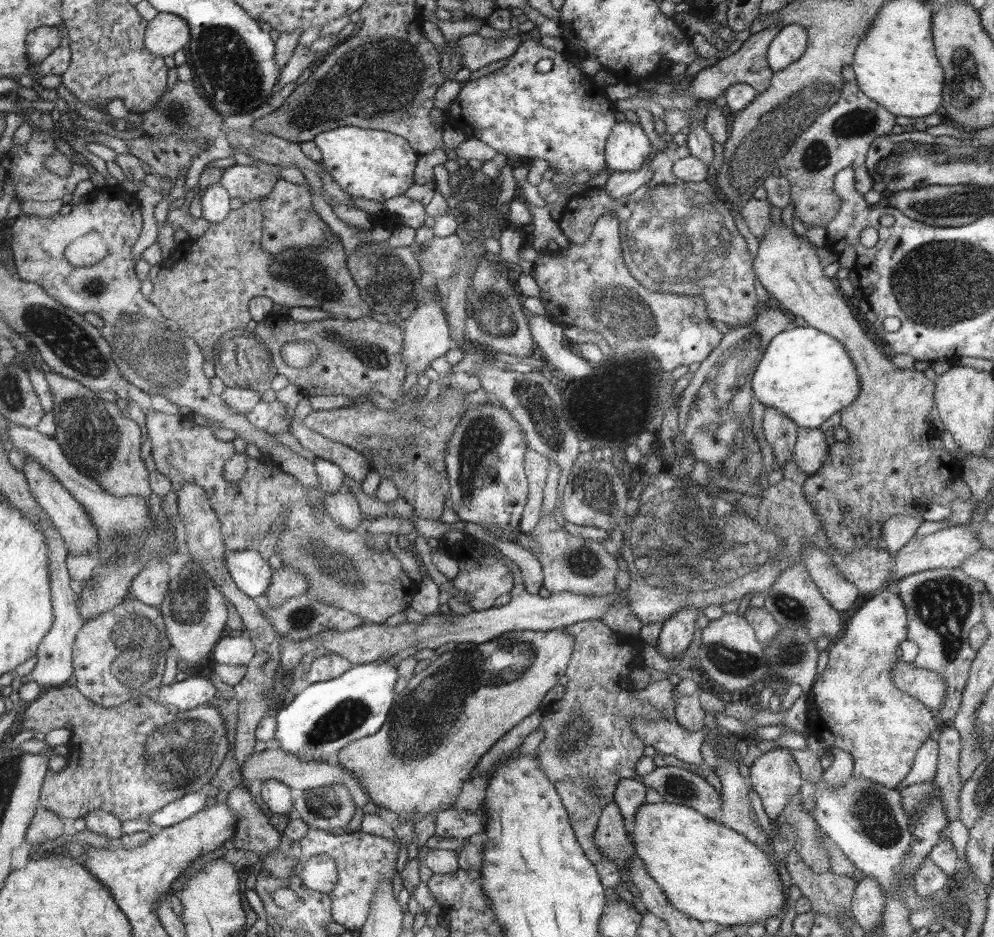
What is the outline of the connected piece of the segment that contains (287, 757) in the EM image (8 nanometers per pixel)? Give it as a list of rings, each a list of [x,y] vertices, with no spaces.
[[[281,748],[254,751],[241,764],[241,770],[242,779],[248,781],[248,783],[251,783],[252,781],[276,780],[282,782],[286,787],[290,787],[292,790],[298,789],[299,791],[320,788],[320,786],[330,786],[330,784],[342,784],[342,786],[348,788],[348,791],[358,808],[362,808],[370,802],[368,793],[366,793],[366,789],[362,787],[360,779],[354,777],[354,775],[343,766],[340,766],[339,764],[333,766],[327,762],[316,762],[315,760],[306,762],[305,760],[300,760],[293,754],[284,752]]]

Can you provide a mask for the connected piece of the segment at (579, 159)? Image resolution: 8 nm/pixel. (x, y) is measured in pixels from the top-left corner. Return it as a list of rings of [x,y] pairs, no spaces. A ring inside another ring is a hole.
[[[528,39],[507,56],[502,68],[465,83],[458,97],[444,112],[448,123],[461,130],[466,138],[476,137],[500,154],[525,156],[529,161],[546,160],[550,168],[556,169],[555,174],[575,175],[586,170],[595,176],[606,170],[607,140],[616,124],[616,116],[604,90],[600,86],[590,90],[590,84],[596,86],[592,78],[584,76],[570,61],[566,62],[562,52],[544,47],[539,39]],[[542,58],[552,60],[553,67],[549,72],[539,72],[536,69],[536,64]]]

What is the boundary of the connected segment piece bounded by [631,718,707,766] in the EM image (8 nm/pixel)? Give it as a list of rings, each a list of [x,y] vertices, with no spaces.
[[[662,718],[632,719],[631,727],[645,746],[654,746],[658,753],[674,755],[693,765],[704,763],[700,755],[700,746],[707,740],[704,731],[691,733],[677,722]]]

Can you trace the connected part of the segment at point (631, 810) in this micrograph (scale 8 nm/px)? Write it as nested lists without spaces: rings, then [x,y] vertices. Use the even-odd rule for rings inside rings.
[[[639,778],[620,780],[619,787],[616,788],[614,803],[628,825],[634,822],[636,810],[647,804],[646,796],[647,787]]]

